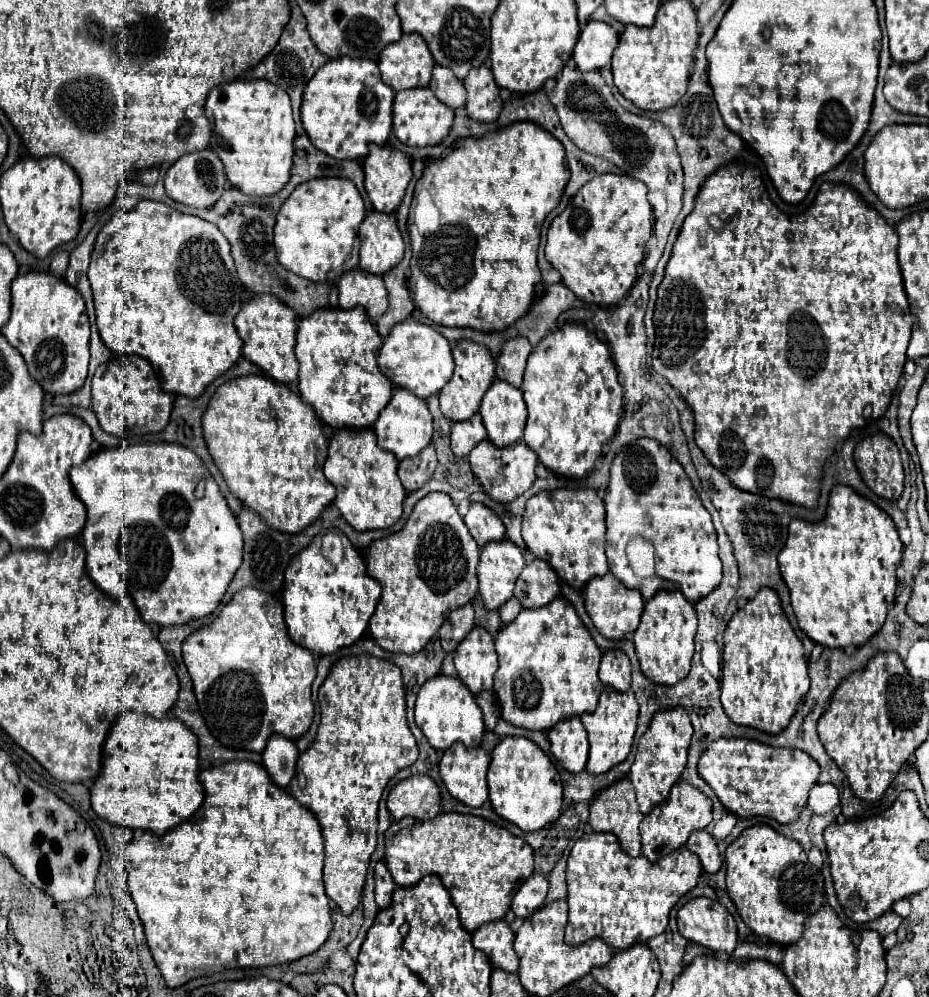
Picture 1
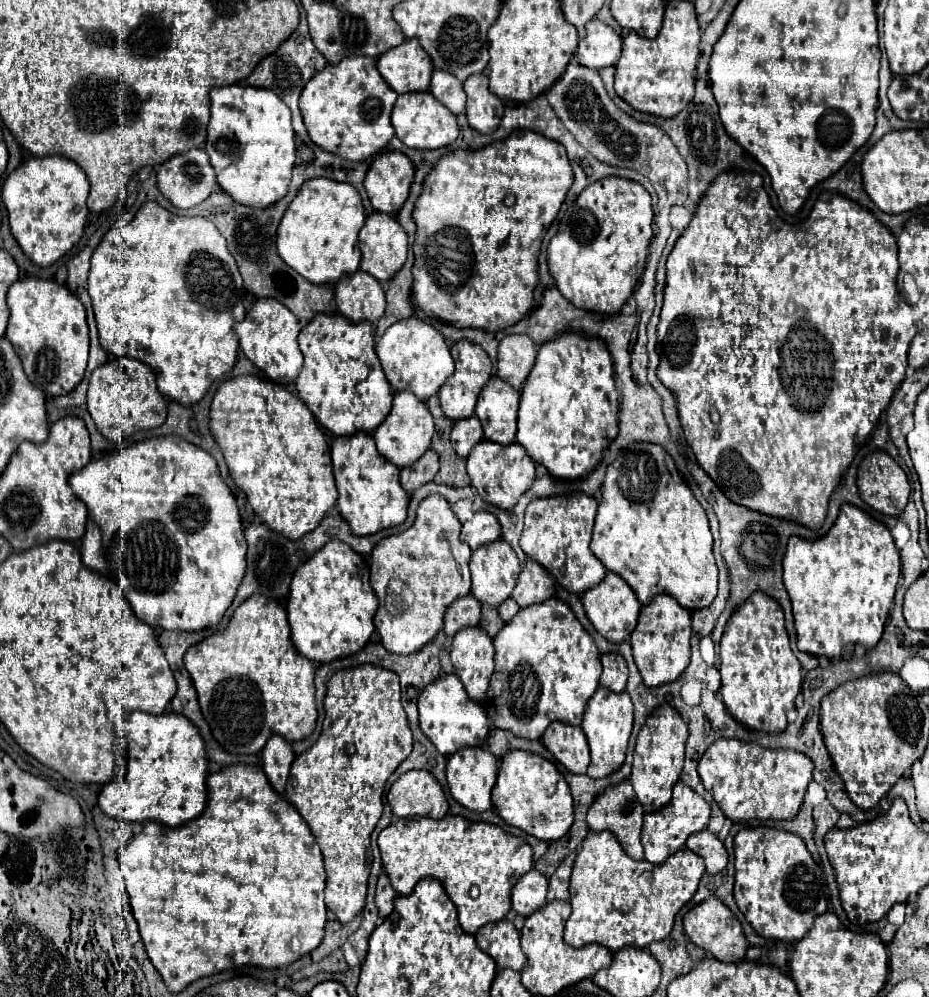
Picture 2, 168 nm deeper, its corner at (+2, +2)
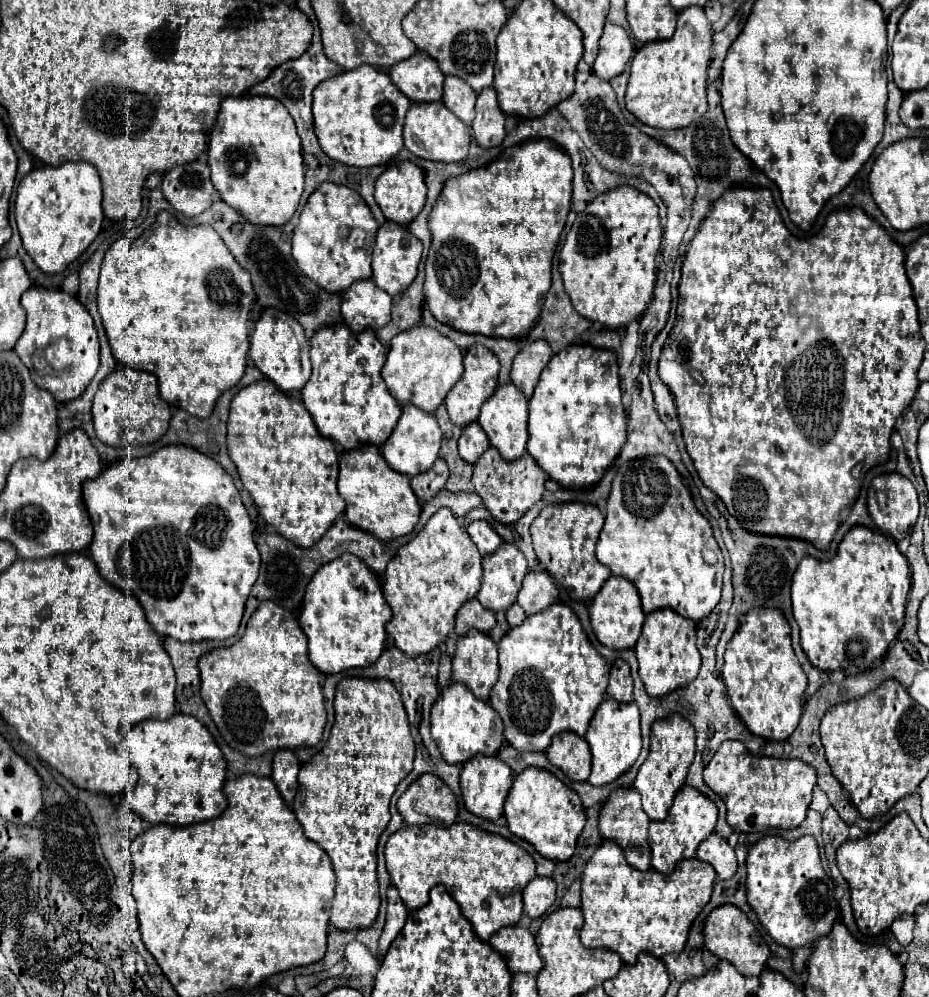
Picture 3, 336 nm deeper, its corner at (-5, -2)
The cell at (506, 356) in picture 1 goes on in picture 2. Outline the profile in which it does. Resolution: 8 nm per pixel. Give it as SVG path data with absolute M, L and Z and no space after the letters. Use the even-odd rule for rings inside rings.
M507 335L497 351L497 375L515 389L521 389L535 361L535 353L537 347L527 335Z

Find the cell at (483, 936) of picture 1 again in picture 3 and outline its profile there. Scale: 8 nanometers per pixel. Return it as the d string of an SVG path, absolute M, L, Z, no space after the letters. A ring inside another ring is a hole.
M518 925L504 927L494 933L488 943L504 957L512 973L524 971L530 975L538 975L538 971L544 967L544 961L538 955L534 935L528 929L522 929Z

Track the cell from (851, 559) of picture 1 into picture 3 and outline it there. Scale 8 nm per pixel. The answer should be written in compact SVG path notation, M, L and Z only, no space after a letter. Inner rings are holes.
M862 525L850 529L832 561L822 563L814 557L804 557L792 579L792 609L800 627L802 649L810 663L820 671L844 671L846 675L868 671L878 659L886 655L888 645L904 627L908 591L910 569L906 557L896 547L896 541Z

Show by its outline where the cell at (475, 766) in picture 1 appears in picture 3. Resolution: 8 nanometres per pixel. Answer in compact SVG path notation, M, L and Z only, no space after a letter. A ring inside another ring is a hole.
M486 755L472 757L470 761L464 763L464 769L460 775L460 787L462 787L466 809L488 821L500 819L504 813L504 801L508 797L512 781L514 781L512 769L498 757L486 757Z

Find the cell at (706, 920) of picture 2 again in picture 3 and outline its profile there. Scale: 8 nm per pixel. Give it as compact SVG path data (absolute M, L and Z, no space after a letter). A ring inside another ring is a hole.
M722 905L720 909L714 909L714 913L708 917L704 927L704 941L706 947L718 957L728 963L732 963L742 975L754 975L758 977L770 959L770 947L764 941L764 937L758 933L754 923L734 905Z

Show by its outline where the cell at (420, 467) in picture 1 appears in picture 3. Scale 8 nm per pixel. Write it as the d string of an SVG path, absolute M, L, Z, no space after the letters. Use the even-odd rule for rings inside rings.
M438 459L436 465L432 465L432 469L428 469L426 473L420 473L420 475L412 477L412 491L416 493L416 497L422 503L426 503L438 491L444 489L446 479L448 479L448 465L446 465L446 461Z

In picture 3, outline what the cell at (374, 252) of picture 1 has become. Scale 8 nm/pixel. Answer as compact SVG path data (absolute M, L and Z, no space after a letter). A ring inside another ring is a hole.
M386 221L378 229L374 251L372 251L372 279L374 279L374 283L380 289L384 289L386 293L390 293L392 297L402 295L418 273L420 257L422 257L422 245L420 245L420 241L416 241L416 237L412 237L408 227Z

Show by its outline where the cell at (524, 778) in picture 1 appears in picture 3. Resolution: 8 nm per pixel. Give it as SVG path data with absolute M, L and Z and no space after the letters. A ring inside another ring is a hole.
M536 767L516 775L504 805L504 815L516 837L532 843L542 857L552 861L568 861L574 855L576 841L586 825L586 813L580 797L576 797L576 793L572 793L572 789L568 789L552 773Z

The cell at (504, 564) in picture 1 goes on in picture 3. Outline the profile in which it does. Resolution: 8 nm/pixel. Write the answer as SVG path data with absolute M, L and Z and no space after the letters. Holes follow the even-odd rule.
M502 543L496 553L482 557L482 569L478 601L490 611L506 611L516 601L522 579L528 573L524 553L510 543Z

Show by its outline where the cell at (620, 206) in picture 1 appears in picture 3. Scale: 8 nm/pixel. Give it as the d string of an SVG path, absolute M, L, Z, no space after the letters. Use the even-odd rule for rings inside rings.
M632 187L602 193L580 213L560 251L560 275L574 309L608 329L642 317L654 299L662 225L656 203Z

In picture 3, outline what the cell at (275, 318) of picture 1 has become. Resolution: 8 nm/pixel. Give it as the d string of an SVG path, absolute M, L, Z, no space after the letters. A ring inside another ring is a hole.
M266 309L260 321L256 323L250 335L250 349L248 357L252 363L266 375L278 389L284 393L298 391L306 385L310 377L310 357L308 357L308 339L304 335L304 327L280 309Z

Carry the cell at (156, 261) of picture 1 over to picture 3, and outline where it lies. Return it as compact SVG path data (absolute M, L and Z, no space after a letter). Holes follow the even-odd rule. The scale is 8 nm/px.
M166 211L158 213L158 219L136 241L116 240L102 261L98 311L110 335L112 355L126 367L154 373L160 379L160 397L196 417L208 417L218 397L244 375L250 347L248 315L254 299L248 271L236 263L220 235L204 225L186 227Z

